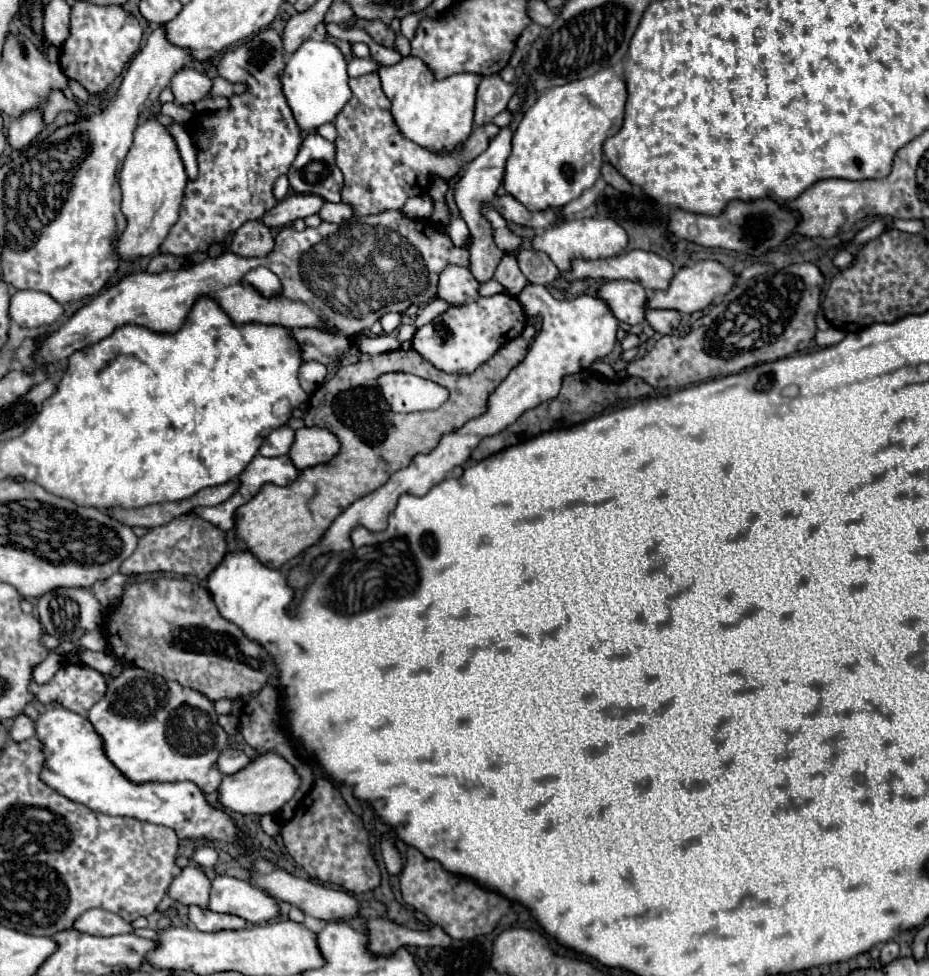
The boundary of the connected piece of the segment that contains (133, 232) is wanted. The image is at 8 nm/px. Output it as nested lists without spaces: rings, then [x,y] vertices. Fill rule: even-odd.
[[[155,118],[137,126],[133,134],[133,146],[119,172],[119,186],[123,194],[121,212],[127,218],[127,226],[117,238],[117,254],[121,260],[151,256],[159,250],[173,224],[179,220],[179,206],[185,184],[185,166],[165,126]]]

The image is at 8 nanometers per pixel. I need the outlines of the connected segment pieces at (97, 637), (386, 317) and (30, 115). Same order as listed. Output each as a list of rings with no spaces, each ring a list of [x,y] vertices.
[[[88,632],[78,641],[78,645],[91,651],[103,651],[107,643],[103,636],[98,632]]]
[[[383,314],[379,322],[381,322],[381,326],[383,326],[383,332],[385,332],[385,334],[391,334],[391,332],[395,332],[395,330],[399,328],[399,324],[401,324],[401,314]]]
[[[37,110],[37,112],[27,112],[27,114],[23,114],[21,118],[11,120],[7,142],[11,144],[13,150],[27,148],[27,146],[37,138],[37,134],[39,134],[41,130],[43,130],[41,112],[39,112],[39,110]]]

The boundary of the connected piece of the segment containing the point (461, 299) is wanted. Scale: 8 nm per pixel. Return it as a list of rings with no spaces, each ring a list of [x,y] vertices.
[[[447,266],[439,276],[439,298],[449,304],[467,304],[479,296],[479,280],[463,266]]]

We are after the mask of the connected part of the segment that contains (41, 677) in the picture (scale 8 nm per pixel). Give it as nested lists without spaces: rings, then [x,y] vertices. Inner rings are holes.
[[[49,654],[45,662],[41,662],[35,672],[33,672],[33,678],[37,684],[47,684],[47,680],[51,680],[51,676],[55,676],[55,672],[61,668],[63,664],[63,658],[57,656],[57,654]]]

